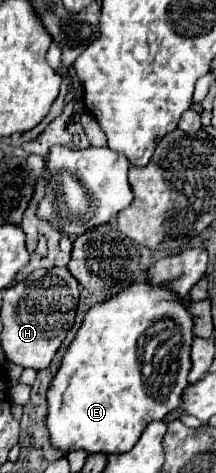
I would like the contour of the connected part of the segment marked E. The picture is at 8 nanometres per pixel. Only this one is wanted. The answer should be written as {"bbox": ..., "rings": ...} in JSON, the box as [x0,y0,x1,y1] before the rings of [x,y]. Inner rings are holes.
{"bbox":[46,282,194,454],"rings":[[[148,282],[132,284],[118,296],[90,308],[52,378],[52,386],[48,386],[46,426],[52,446],[64,454],[72,450],[84,450],[86,454],[124,454],[132,450],[150,422],[162,420],[180,404],[192,366],[192,328],[194,322],[188,300],[180,300],[164,286],[150,286]]]}

